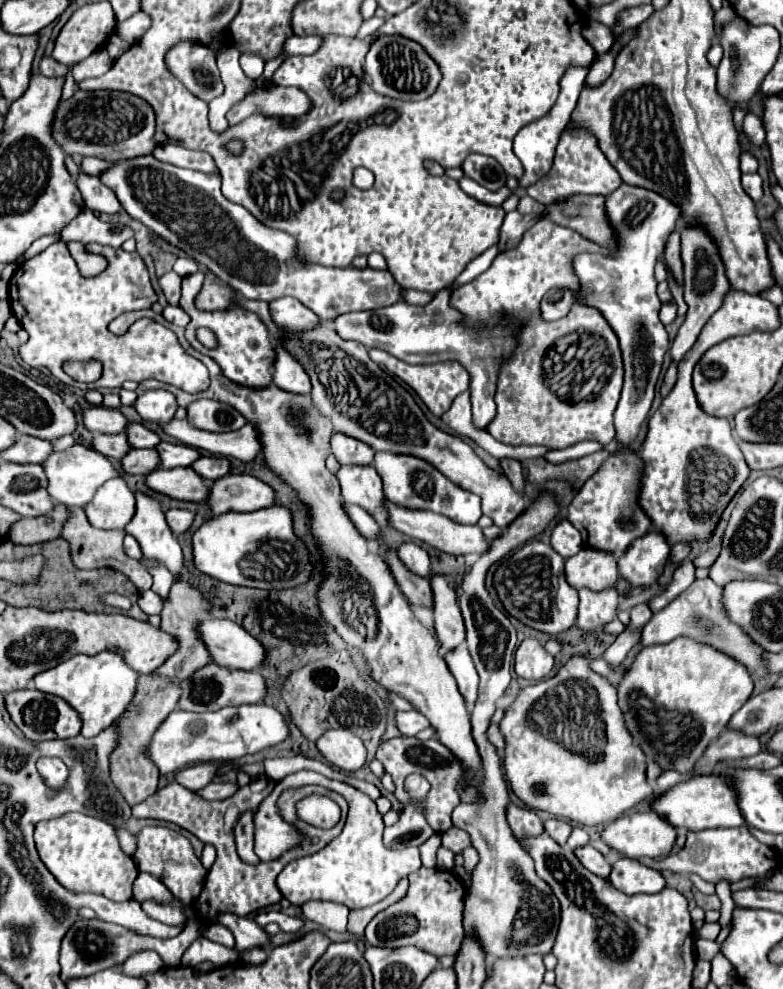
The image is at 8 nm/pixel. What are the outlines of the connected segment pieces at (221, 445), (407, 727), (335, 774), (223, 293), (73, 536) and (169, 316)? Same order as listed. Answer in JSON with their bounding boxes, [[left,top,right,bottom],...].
[[160,419,262,463],[396,709,430,735],[264,755,380,799],[196,267,234,311],[62,507,153,592],[162,305,190,327]]

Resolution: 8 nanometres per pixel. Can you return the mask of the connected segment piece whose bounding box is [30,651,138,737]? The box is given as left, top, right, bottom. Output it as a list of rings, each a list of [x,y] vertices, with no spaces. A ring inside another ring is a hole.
[[[102,651],[98,655],[76,655],[68,661],[58,663],[50,671],[40,671],[30,681],[32,687],[38,691],[58,695],[68,701],[82,717],[82,735],[94,737],[106,727],[110,727],[130,705],[136,695],[138,673],[126,665],[120,653],[116,651]]]

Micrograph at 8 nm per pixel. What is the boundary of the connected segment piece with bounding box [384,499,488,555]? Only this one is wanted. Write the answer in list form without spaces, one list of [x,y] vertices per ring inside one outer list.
[[[384,499],[384,507],[388,511],[388,523],[396,531],[402,531],[412,539],[420,539],[420,541],[436,547],[438,551],[444,551],[444,553],[450,553],[450,555],[468,555],[468,553],[482,555],[488,549],[488,541],[484,541],[482,529],[478,525],[460,525],[460,523],[450,521],[444,515],[438,515],[438,513],[432,513],[432,511],[422,511],[422,509],[402,507],[398,503],[390,503],[388,499]]]

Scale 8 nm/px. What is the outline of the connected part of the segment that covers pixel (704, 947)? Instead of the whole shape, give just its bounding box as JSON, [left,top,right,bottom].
[694,939,720,961]

